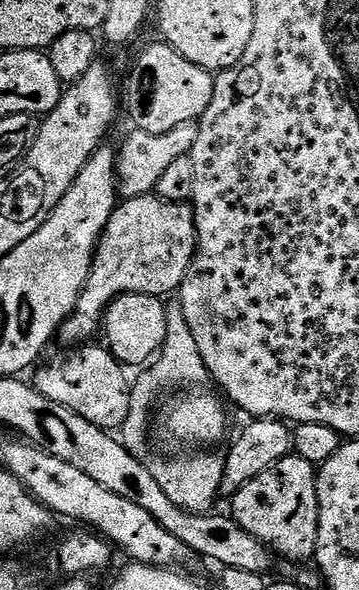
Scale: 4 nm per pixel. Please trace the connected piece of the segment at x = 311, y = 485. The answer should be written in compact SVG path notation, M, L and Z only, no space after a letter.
M297 456L284 457L232 495L232 516L240 528L260 539L277 557L279 554L290 562L309 563L318 539L317 479L315 463Z

